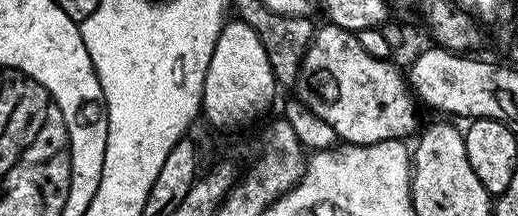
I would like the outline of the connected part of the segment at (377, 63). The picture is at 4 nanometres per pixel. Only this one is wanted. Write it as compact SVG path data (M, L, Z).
M330 23L324 26L324 29L323 26L316 28L315 37L305 51L299 77L293 86L294 96L302 101L309 111L313 111L317 119L325 119L325 123L333 127L340 142L349 145L372 145L382 141L407 139L411 132L414 134L417 101L411 86L408 85L404 70L390 65L390 60L369 55L361 47L358 36L350 33L348 29Z

